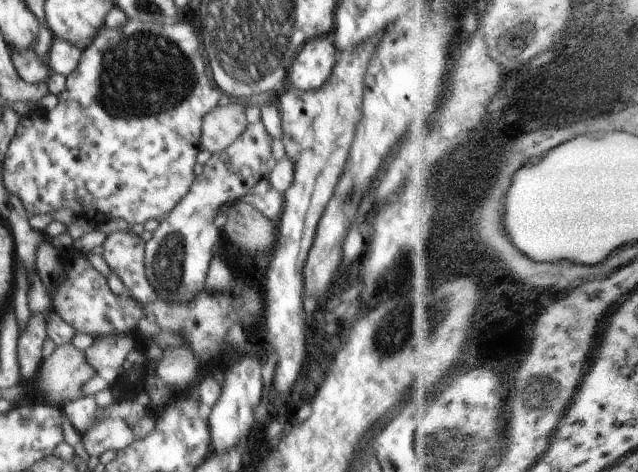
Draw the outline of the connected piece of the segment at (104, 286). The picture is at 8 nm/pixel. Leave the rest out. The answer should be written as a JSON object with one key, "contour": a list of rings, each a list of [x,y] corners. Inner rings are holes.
{"contour":[[[80,253],[74,257],[72,268],[66,272],[64,280],[56,286],[52,294],[52,304],[54,312],[64,322],[68,322],[76,333],[86,333],[94,339],[108,335],[131,334],[137,329],[138,321],[144,315],[142,306],[127,290],[123,294],[113,294],[108,287],[107,278],[104,278]]]}

